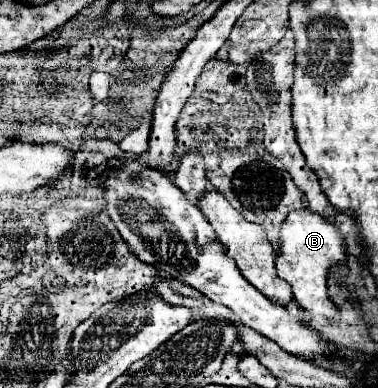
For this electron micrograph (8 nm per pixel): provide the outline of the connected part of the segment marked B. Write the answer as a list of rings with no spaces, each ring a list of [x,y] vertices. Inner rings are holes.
[[[309,208],[293,210],[287,214],[279,230],[279,252],[275,258],[275,266],[277,274],[293,288],[293,296],[305,312],[321,316],[329,314],[329,318],[341,314],[339,308],[335,308],[335,304],[327,298],[327,272],[333,264],[339,264],[343,260],[343,236],[333,220],[309,212]]]

